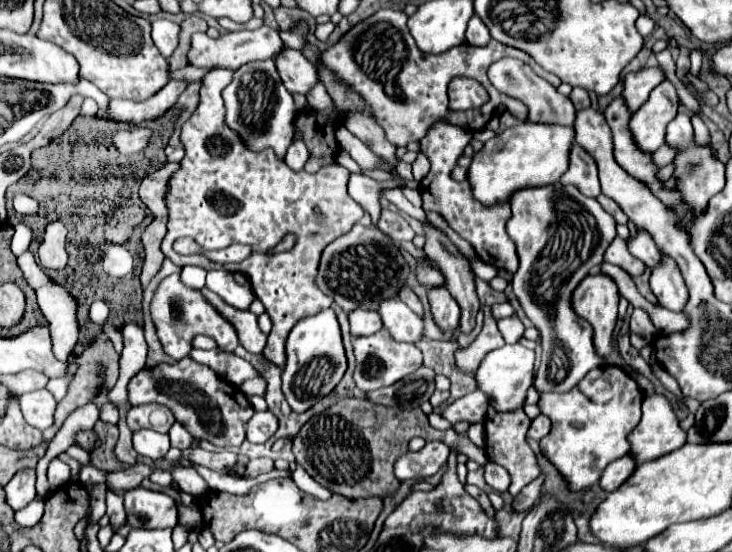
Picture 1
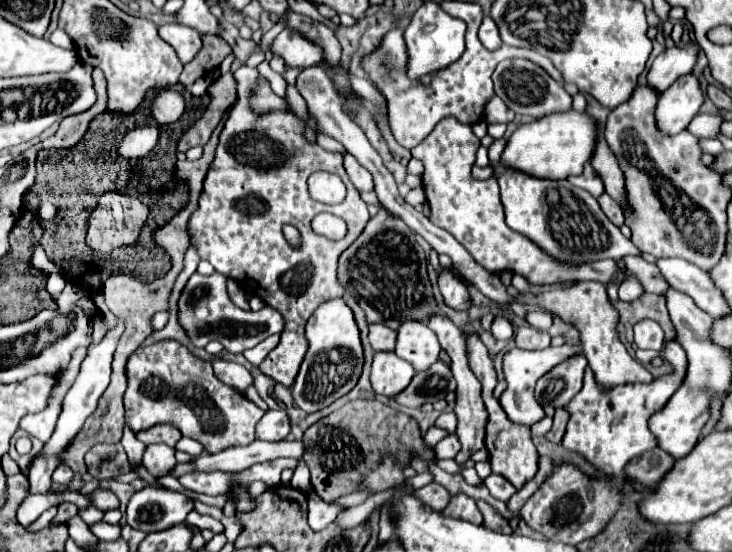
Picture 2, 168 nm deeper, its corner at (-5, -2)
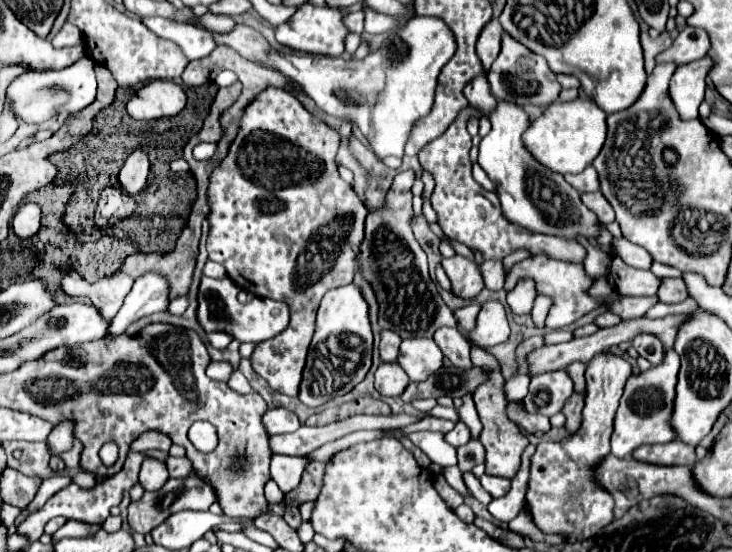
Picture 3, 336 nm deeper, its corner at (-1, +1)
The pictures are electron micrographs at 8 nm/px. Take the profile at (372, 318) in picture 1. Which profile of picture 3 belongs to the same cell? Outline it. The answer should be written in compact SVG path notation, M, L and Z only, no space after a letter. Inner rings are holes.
M381 331L381 343L379 343L379 353L383 361L397 361L399 353L399 343L401 337L393 331Z

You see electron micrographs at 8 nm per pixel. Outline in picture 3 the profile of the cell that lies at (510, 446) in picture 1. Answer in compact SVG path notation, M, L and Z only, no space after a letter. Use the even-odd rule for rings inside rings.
M473 347L471 349L471 359L473 359L473 365L477 365L479 369L487 369L485 371L485 381L475 389L473 393L473 401L477 405L477 411L479 411L479 417L481 417L481 423L483 423L483 431L481 431L481 443L487 451L485 455L485 465L487 465L487 475L495 475L495 477L505 477L505 479L513 479L515 473L519 471L521 467L521 453L525 451L525 447L529 445L527 437L519 431L519 427L515 427L515 423L511 423L505 415L505 405L507 405L507 399L503 395L503 375L501 375L501 369L499 369L499 363L497 359L481 349L481 347Z

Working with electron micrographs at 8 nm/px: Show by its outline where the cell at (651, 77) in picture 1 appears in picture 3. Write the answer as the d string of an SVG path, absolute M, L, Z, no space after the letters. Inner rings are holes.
M685 27L675 39L673 45L657 55L657 63L675 63L675 65L685 65L697 59L703 59L709 51L709 35L703 29L695 27Z

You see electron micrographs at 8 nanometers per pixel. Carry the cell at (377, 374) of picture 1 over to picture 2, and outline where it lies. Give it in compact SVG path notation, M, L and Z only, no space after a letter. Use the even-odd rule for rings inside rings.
M395 352L375 354L373 368L371 368L371 384L377 394L393 398L395 394L403 392L409 386L413 376L415 376L413 366L397 358Z

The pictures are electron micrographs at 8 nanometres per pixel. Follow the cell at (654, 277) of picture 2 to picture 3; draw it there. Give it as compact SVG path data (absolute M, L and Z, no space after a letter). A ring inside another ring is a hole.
M661 279L659 291L657 291L659 301L663 303L681 303L687 299L687 291L685 291L685 283L681 279Z

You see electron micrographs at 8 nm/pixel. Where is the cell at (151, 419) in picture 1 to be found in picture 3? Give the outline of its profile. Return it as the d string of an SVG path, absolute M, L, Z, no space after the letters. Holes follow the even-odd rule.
M145 431L129 445L129 453L131 451L145 451L145 449L167 451L169 447L171 447L171 439L167 435L161 435L161 431Z

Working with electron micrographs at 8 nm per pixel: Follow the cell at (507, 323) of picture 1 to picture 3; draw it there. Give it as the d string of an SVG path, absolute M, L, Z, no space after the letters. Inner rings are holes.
M499 301L483 303L477 315L477 327L475 331L467 333L467 339L485 349L507 341L507 337L509 337L509 323L505 317L505 307Z

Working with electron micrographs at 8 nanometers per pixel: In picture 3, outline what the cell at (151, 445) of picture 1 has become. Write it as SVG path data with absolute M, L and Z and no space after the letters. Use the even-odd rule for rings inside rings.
M147 457L141 463L139 483L143 485L145 491L157 491L159 487L163 487L163 483L167 479L169 479L169 471L167 471L167 465L163 461L157 461L157 459Z

